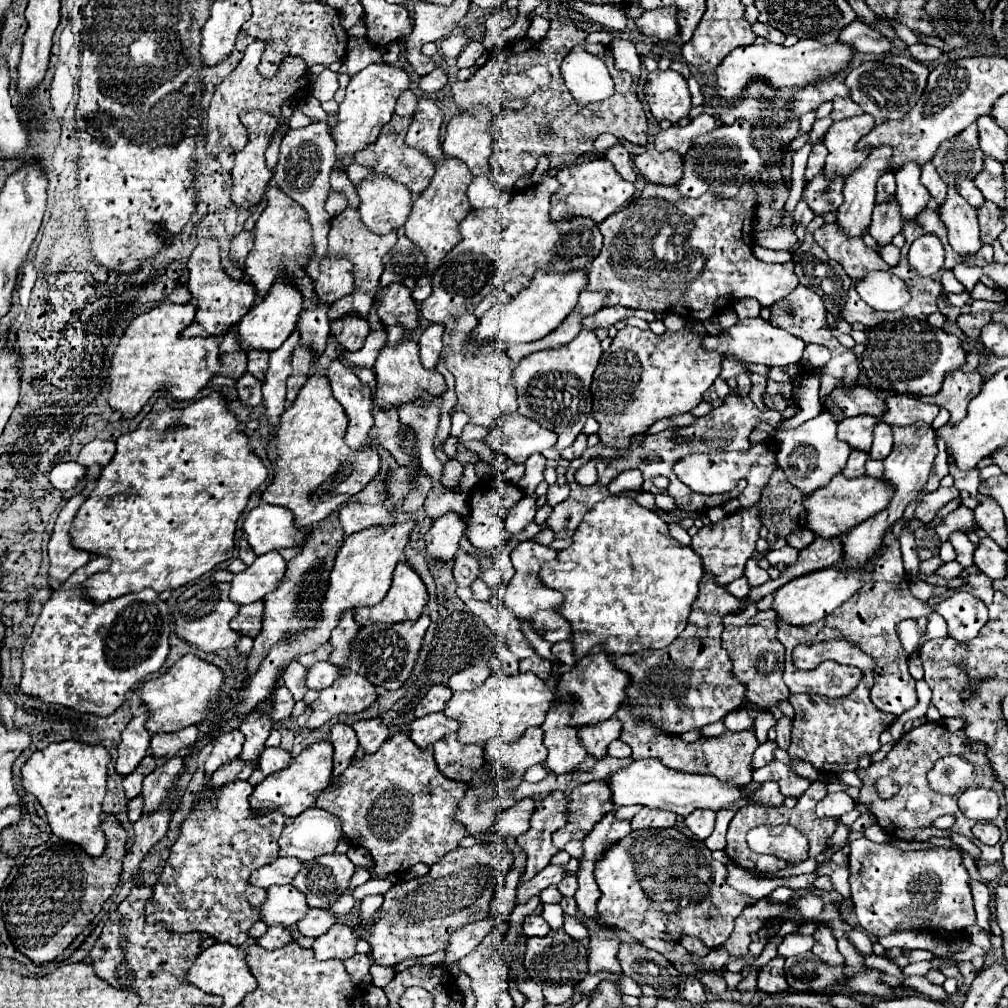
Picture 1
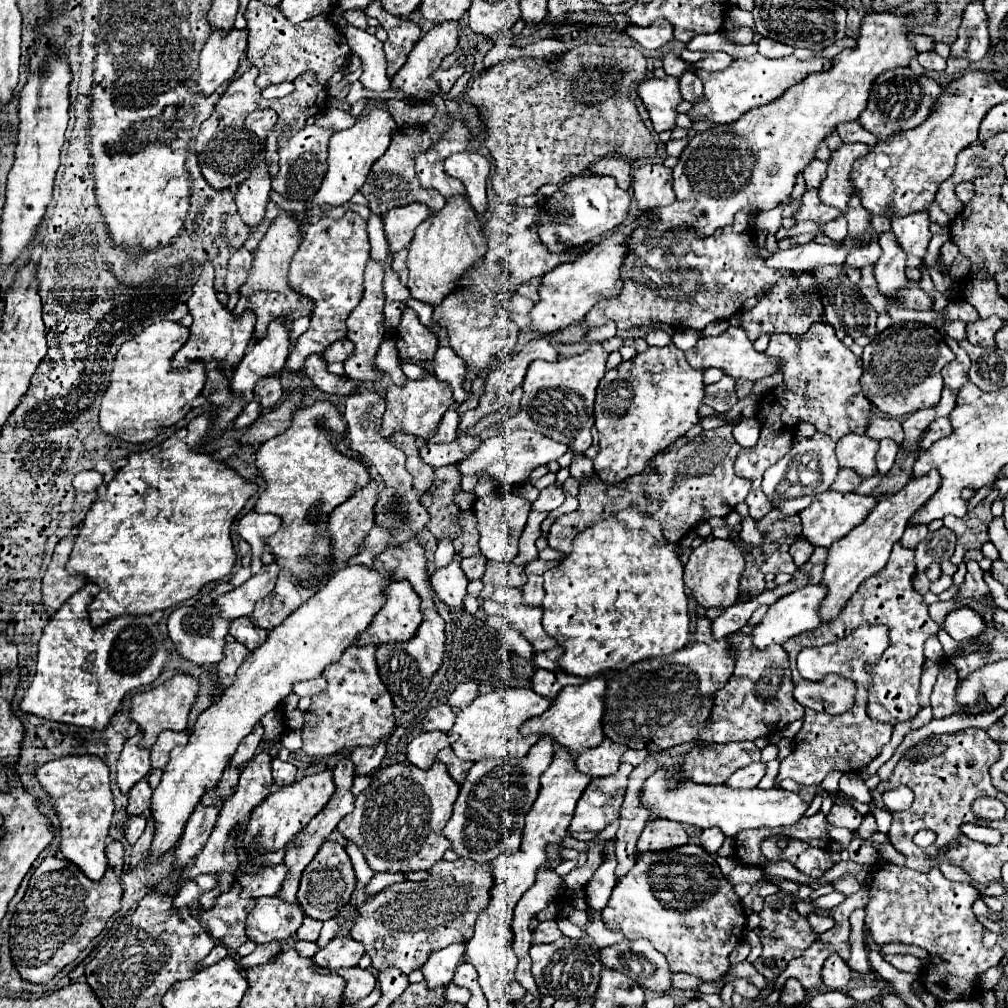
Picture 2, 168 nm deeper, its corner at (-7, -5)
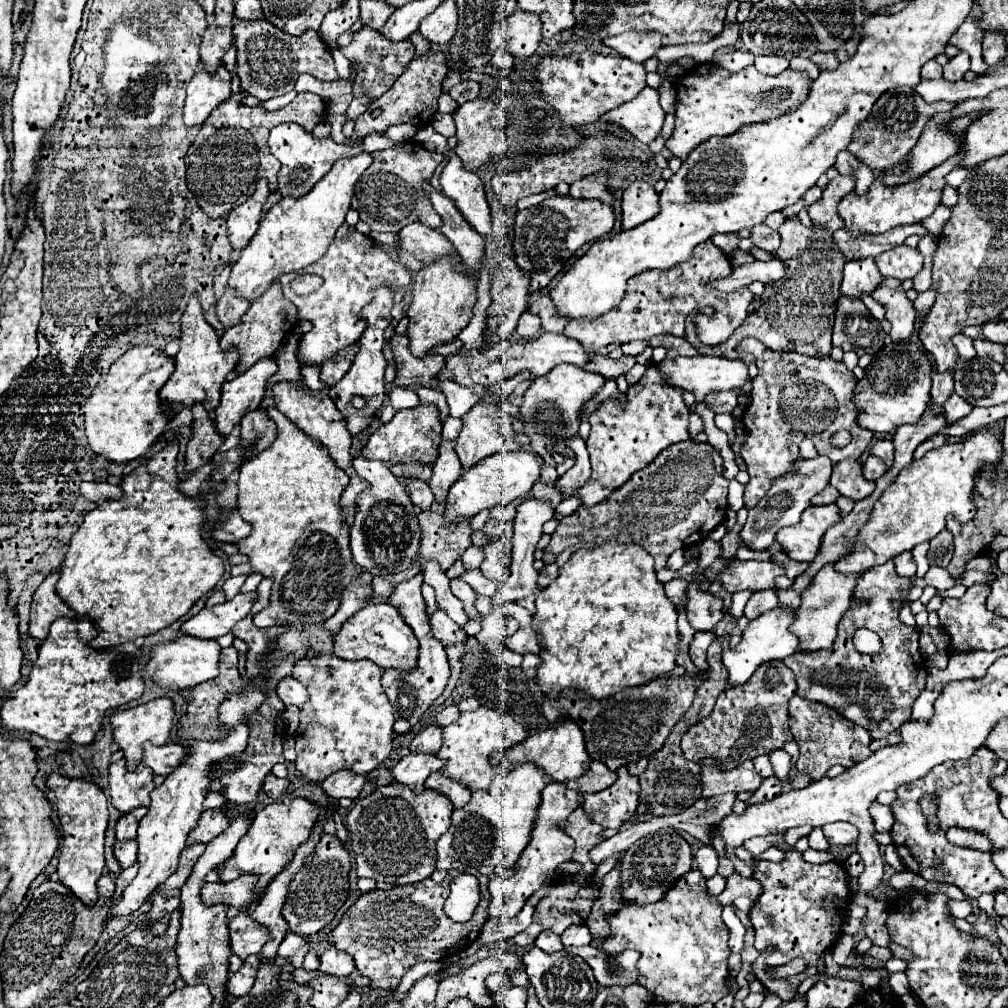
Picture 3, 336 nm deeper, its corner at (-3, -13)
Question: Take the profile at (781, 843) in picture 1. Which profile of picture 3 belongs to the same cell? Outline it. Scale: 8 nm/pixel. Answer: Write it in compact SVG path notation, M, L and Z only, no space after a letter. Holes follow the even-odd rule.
M795 848L787 850L785 852L785 858L779 862L779 864L771 864L771 862L759 862L755 866L755 874L753 874L755 880L759 880L763 892L761 896L755 900L751 912L749 912L749 920L753 924L753 930L755 930L755 948L759 950L759 958L755 960L753 964L753 970L755 970L755 976L757 980L773 994L777 994L783 1002L789 1002L791 998L797 996L797 986L817 974L817 960L823 956L825 950L833 948L839 940L839 936L843 934L843 924L847 922L847 906L849 906L849 900L851 900L851 890L847 886L847 880L849 880L849 874L845 870L843 864L809 864L803 860L803 854L797 852ZM769 946L775 948L775 954L769 952ZM793 958L805 958L809 962L809 968L801 974L801 976L787 976L787 978L773 978L769 974L771 968L777 968L777 966L783 966L787 964L789 960Z

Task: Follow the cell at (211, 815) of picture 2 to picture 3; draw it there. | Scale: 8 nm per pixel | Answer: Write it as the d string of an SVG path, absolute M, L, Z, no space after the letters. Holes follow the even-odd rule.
M193 844L191 848L185 848L179 858L179 870L167 878L165 884L161 884L153 896L151 896L151 910L147 912L145 924L151 928L155 936L163 936L167 930L167 920L175 910L179 910L179 890L191 876L193 864L199 860L203 854L205 846L203 844Z

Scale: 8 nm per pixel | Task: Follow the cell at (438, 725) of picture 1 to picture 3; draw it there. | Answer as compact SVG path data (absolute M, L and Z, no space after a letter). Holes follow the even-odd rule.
M409 754L403 756L391 770L391 778L397 784L409 786L415 792L423 792L423 784L429 774L443 768L443 760L431 754Z

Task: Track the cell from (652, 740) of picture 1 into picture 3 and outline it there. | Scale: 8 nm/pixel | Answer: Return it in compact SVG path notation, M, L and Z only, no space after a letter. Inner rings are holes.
M707 760L701 764L701 770L703 770L703 774L701 774L703 798L719 796L725 792L733 792L733 794L755 792L763 782L763 778L755 772L751 760L743 762L739 768L735 768L731 772L717 770L717 766L713 766L713 762Z

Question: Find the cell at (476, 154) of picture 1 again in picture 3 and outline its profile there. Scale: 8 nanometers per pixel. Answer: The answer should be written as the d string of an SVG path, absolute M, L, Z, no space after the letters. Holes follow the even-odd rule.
M451 156L441 172L443 192L455 202L457 210L469 222L473 230L481 236L489 236L493 228L491 208L485 198L485 188L481 178L475 172L469 172L461 166L459 156Z

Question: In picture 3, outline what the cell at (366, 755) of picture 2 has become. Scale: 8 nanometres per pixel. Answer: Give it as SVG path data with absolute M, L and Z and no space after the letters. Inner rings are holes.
M341 770L341 772L335 772L329 778L325 778L319 786L333 800L339 800L339 798L351 798L351 800L355 800L359 796L363 784L365 784L365 776Z

